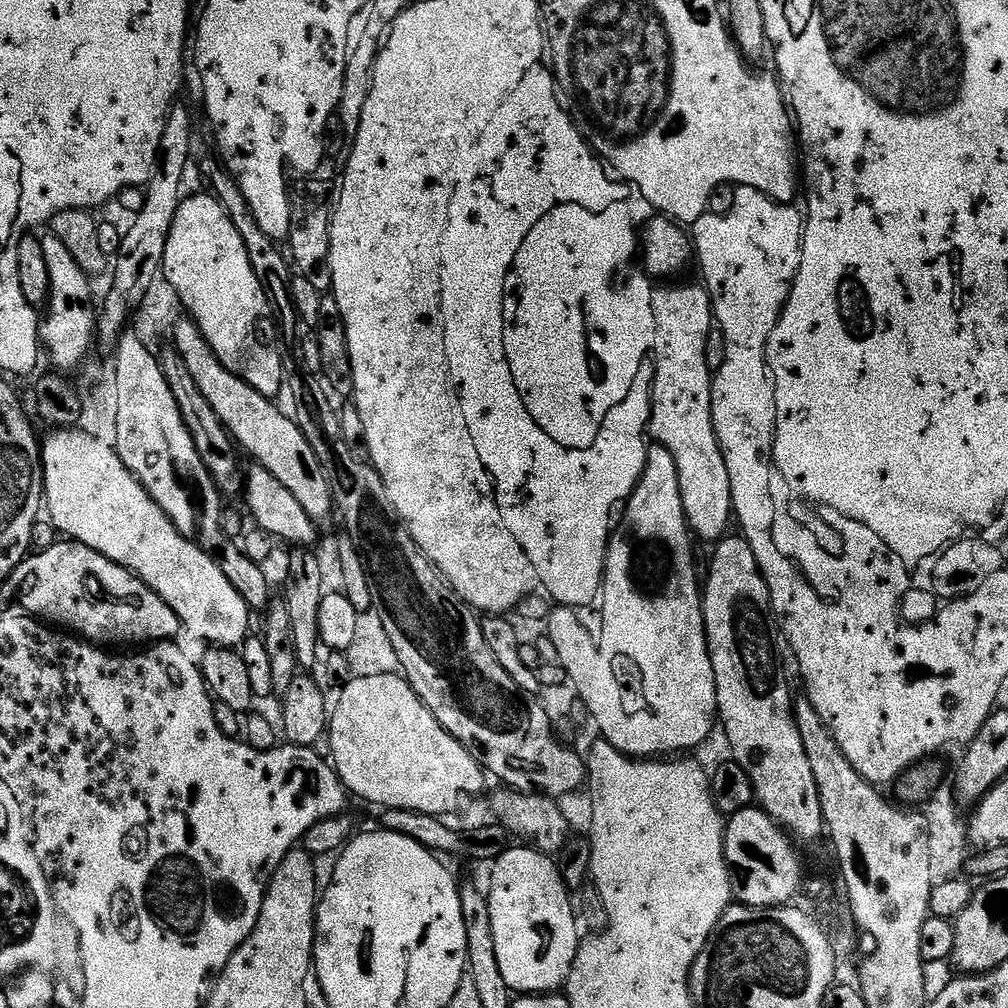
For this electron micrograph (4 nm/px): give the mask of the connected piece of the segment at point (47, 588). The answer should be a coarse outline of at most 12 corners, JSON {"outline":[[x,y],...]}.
{"outline":[[53,543],[2,585],[97,646],[151,646],[178,614],[122,565]]}

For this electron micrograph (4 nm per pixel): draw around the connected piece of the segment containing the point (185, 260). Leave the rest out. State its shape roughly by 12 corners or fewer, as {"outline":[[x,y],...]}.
{"outline":[[215,196],[181,199],[162,265],[214,354],[275,398],[274,312]]}

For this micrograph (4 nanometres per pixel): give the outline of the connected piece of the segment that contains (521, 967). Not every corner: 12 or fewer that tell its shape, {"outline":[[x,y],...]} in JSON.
{"outline":[[509,846],[486,887],[516,994],[563,989],[582,943],[551,855]]}

